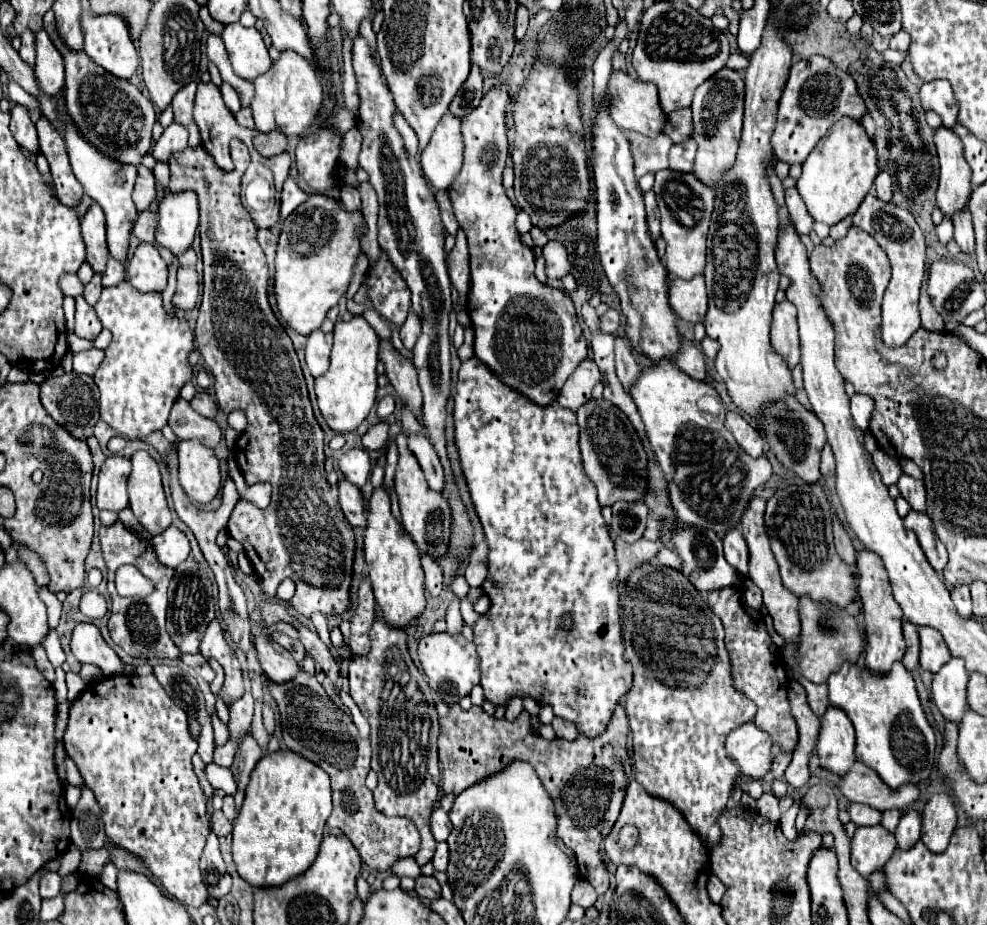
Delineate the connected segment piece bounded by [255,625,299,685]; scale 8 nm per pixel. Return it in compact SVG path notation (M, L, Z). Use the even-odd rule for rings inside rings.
M263 625L255 627L255 647L257 647L257 655L259 655L259 663L263 667L263 673L267 675L269 681L273 681L277 685L291 681L297 675L299 665L295 663L293 655L287 649L273 643L271 639L267 639L265 631L267 631L267 627L263 627Z

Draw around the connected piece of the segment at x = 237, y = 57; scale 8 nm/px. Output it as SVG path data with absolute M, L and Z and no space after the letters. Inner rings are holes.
M241 23L227 25L223 29L223 43L239 77L253 81L269 69L271 57L257 27L245 27Z

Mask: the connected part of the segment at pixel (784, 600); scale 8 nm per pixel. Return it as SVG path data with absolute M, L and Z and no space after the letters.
M753 497L749 507L743 513L743 519L741 519L741 533L749 545L749 579L753 579L759 585L759 589L763 591L763 603L767 607L767 613L773 619L775 631L785 639L785 643L793 643L797 647L799 635L801 635L799 611L797 611L799 597L795 593L789 593L789 589L785 589L781 583L779 567L777 567L777 561L775 561L771 545L769 545L769 533L765 529L763 515L765 515L765 501L759 497Z

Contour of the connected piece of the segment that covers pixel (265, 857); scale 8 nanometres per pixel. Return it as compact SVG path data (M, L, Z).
M293 751L265 755L247 785L243 807L233 821L233 863L241 879L253 887L279 887L307 871L331 815L329 775Z

